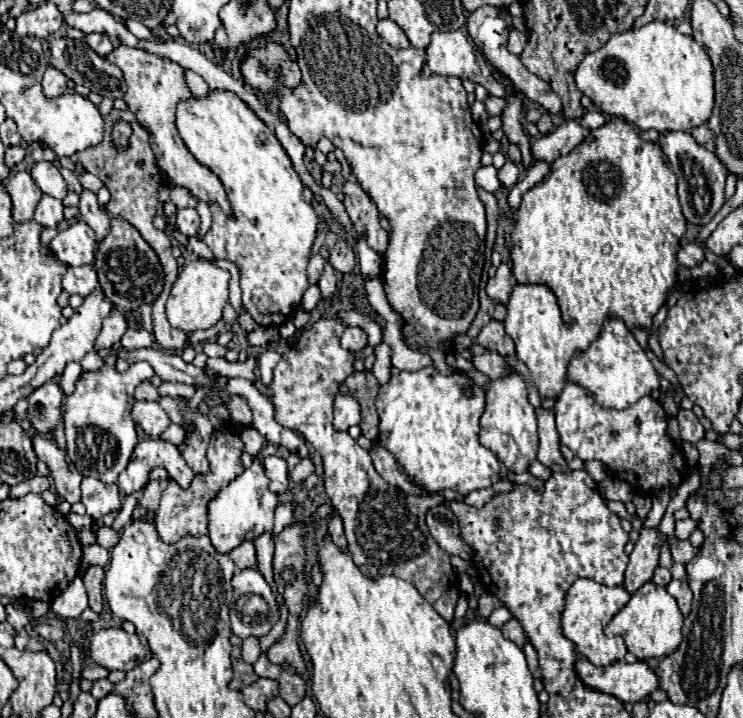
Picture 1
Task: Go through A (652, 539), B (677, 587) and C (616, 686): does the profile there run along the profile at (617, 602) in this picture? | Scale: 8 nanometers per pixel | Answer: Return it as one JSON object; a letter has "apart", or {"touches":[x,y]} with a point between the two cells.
{"A":{"touches":[626,590]},"B":"apart","C":{"touches":[597,665]}}

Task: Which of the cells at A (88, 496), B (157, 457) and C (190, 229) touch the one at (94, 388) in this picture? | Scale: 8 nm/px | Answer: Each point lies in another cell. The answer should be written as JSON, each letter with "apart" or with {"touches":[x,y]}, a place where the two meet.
{"A":{"touches":[99,479]},"B":{"touches":[128,464]},"C":"apart"}

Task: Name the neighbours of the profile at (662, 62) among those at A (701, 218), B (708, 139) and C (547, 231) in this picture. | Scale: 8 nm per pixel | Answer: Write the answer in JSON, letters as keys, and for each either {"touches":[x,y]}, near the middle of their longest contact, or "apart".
{"A":{"touches":[676,130]},"B":{"touches":[697,125]},"C":{"touches":[626,121]}}

